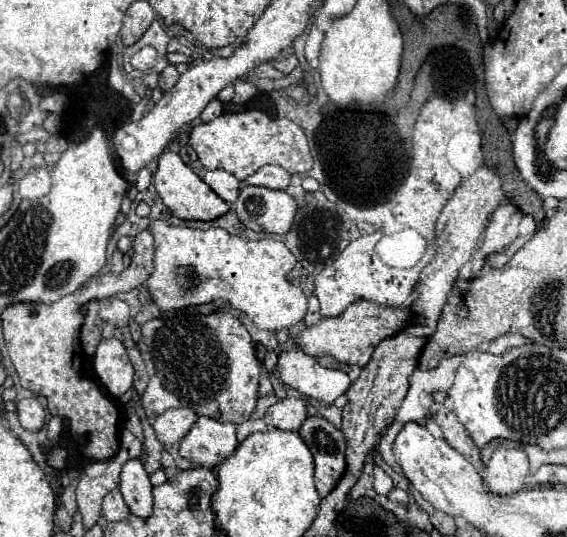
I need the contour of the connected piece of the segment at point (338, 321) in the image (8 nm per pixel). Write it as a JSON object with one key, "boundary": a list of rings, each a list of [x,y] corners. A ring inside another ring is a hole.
{"boundary":[[[358,300],[356,304],[348,306],[340,316],[322,318],[318,324],[306,326],[294,338],[294,344],[296,344],[296,348],[308,352],[310,356],[332,356],[346,364],[366,366],[376,344],[380,340],[384,340],[386,336],[394,336],[398,330],[402,330],[408,324],[408,320],[410,320],[408,308],[400,308],[400,310],[398,308],[382,308],[368,300]]]}

